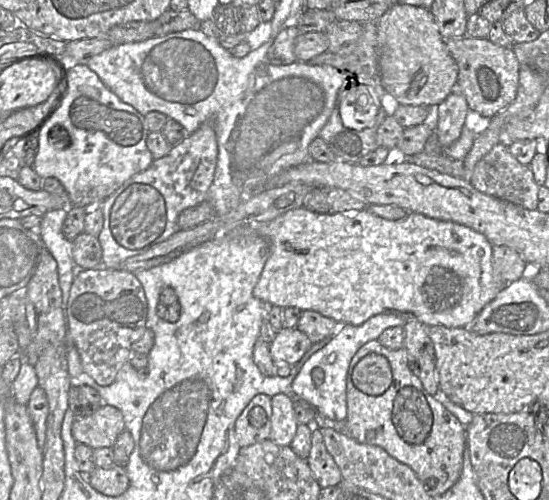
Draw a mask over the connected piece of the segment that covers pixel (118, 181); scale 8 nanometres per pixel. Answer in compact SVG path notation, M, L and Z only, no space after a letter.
M87 65L63 66L64 87L54 109L38 132L38 152L31 167L43 179L57 178L63 184L72 207L90 209L100 205L132 176L150 167L154 160L146 144L150 130L145 116L123 102Z

